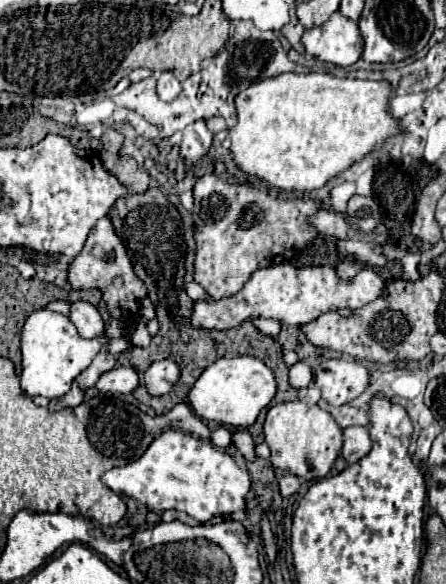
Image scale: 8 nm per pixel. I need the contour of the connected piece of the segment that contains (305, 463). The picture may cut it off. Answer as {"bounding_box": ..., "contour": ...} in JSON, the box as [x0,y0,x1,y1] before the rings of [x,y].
{"bounding_box":[264,399,342,481],"contour":[[[298,399],[290,403],[278,403],[268,409],[264,421],[264,437],[272,453],[272,465],[306,481],[324,479],[342,449],[342,429],[332,419],[332,415],[322,411],[318,405],[308,407]]]}

